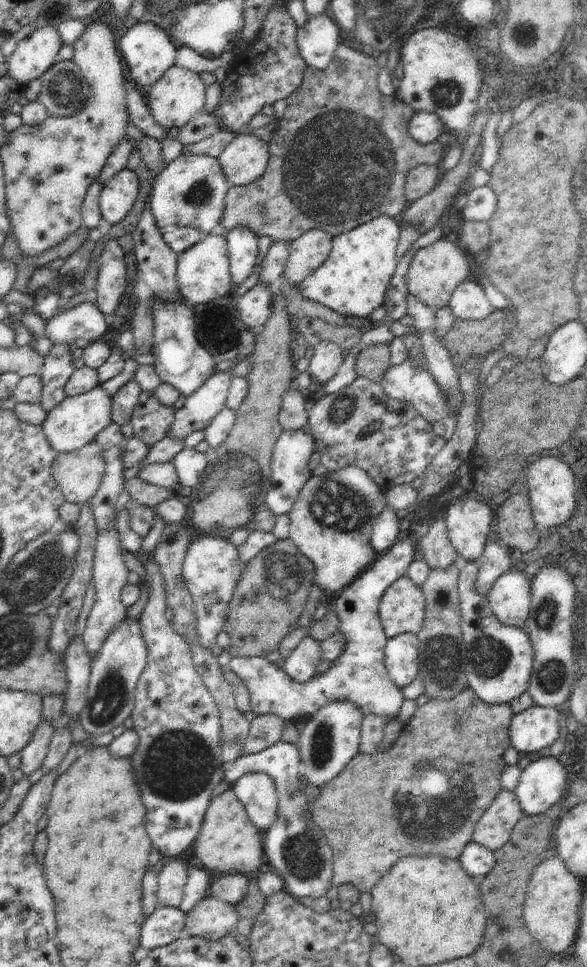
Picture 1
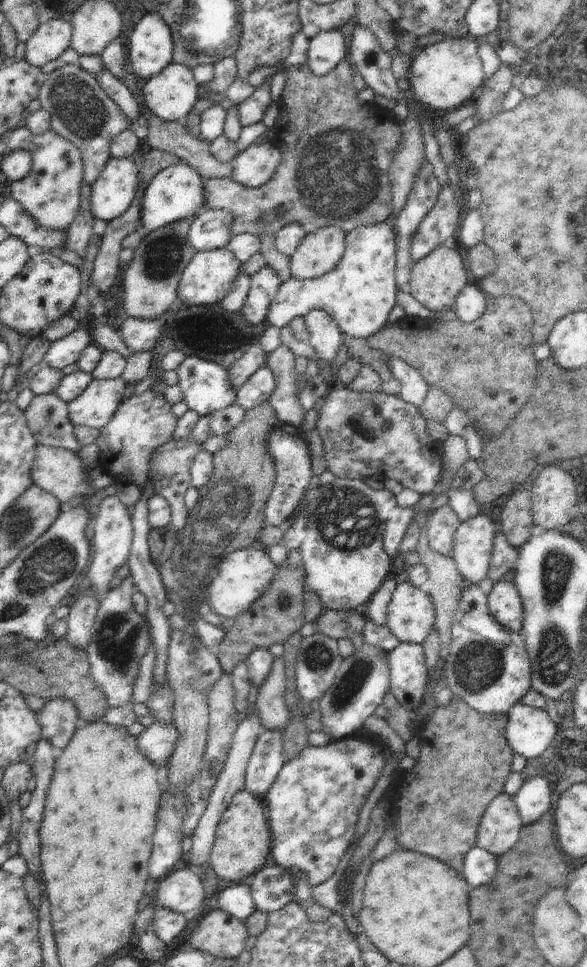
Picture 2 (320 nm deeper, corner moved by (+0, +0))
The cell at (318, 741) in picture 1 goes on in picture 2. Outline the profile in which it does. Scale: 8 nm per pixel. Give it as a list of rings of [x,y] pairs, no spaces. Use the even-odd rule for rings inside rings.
[[[362,643],[356,647],[353,654],[343,659],[337,670],[333,685],[319,699],[319,711],[322,713],[323,730],[331,736],[331,742],[345,736],[358,735],[367,718],[382,704],[384,696],[391,685],[389,653],[382,647]]]

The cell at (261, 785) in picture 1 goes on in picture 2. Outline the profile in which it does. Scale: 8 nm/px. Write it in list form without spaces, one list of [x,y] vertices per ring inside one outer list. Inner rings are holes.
[[[266,729],[257,739],[249,758],[244,789],[258,798],[266,794],[285,765],[283,758],[283,732]]]

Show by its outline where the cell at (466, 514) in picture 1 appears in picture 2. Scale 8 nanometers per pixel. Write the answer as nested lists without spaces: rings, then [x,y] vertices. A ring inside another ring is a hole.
[[[478,514],[474,518],[461,523],[455,532],[453,550],[450,556],[456,561],[456,568],[458,568],[463,578],[474,585],[478,585],[479,582],[482,582],[488,574],[493,553],[494,539],[498,531],[488,514]]]

